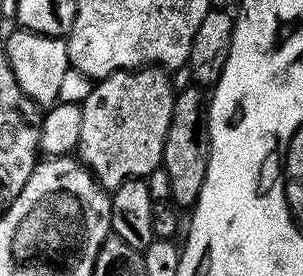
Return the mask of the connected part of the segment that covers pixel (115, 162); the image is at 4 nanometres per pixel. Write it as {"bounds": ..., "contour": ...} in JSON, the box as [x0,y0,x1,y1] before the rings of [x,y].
{"bounds":[77,67,176,191],"contour":[[[144,67],[138,71],[120,71],[92,84],[91,93],[81,106],[81,139],[77,157],[95,174],[102,188],[114,191],[118,185],[132,179],[146,178],[163,163],[165,135],[169,131],[176,90],[171,89],[168,74],[159,67]]]}

